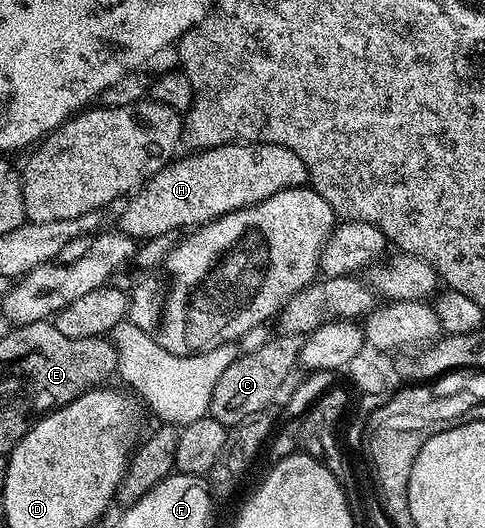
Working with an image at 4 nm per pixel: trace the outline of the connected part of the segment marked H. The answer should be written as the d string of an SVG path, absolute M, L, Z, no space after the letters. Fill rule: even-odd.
M229 142L226 146L186 153L186 158L174 157L128 199L119 223L121 233L134 240L164 234L173 236L176 230L185 232L206 226L227 212L254 206L279 192L309 182L307 164L303 164L299 156L261 158L261 150L260 142Z

